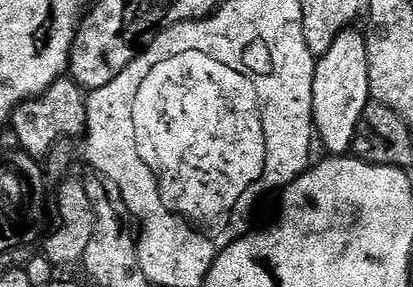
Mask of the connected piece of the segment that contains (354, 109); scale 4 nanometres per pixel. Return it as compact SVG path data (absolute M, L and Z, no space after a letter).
M350 28L335 38L335 42L326 54L316 59L317 71L313 77L313 125L316 137L326 146L328 153L333 156L345 156L353 149L353 138L357 126L364 117L364 109L371 101L369 93L369 65L367 64L367 44L364 33Z

